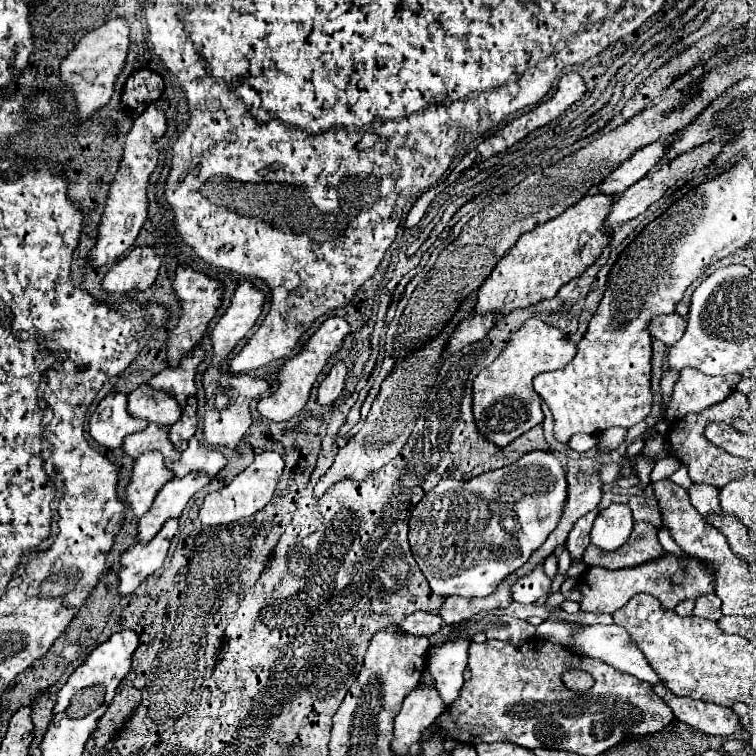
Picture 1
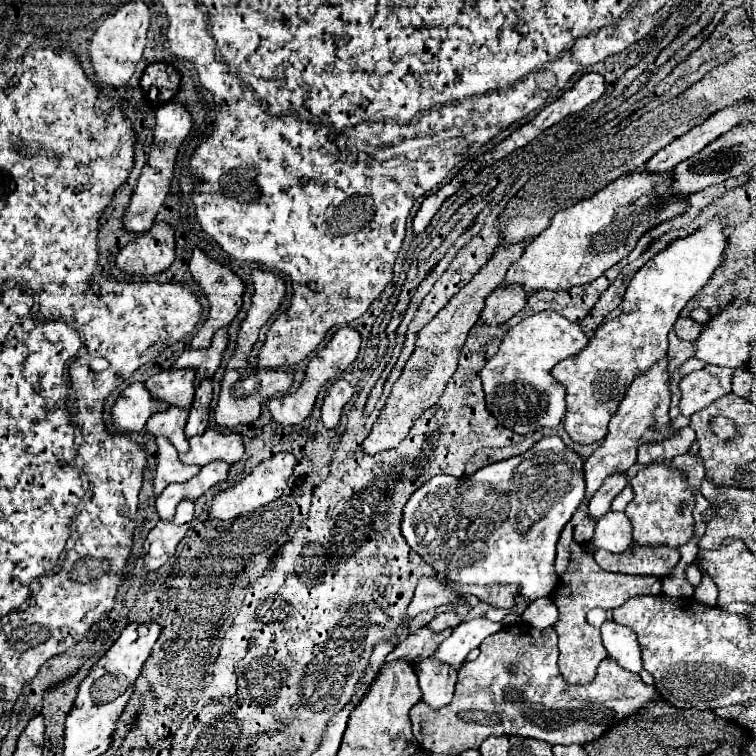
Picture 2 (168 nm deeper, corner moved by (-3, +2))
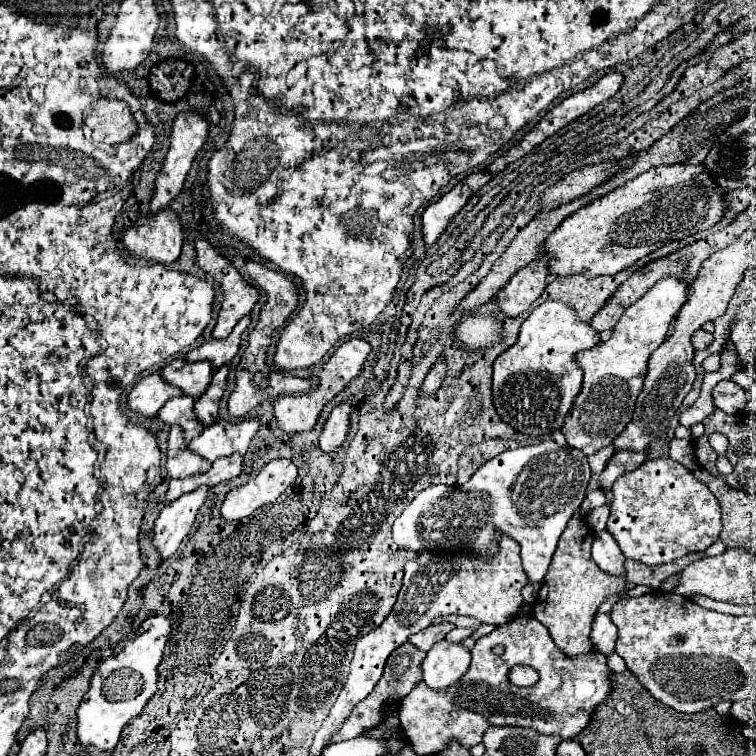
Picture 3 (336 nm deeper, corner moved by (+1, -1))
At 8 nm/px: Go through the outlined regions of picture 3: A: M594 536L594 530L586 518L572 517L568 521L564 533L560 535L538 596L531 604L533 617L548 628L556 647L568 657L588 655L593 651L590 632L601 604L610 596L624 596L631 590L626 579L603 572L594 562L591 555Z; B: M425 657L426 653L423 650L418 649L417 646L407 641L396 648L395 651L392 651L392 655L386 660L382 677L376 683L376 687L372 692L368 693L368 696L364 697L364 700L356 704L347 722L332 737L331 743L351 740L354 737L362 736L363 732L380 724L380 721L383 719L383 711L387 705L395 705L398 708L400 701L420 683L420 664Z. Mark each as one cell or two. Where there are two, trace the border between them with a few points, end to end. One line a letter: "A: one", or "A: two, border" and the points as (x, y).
A: one
B: one

